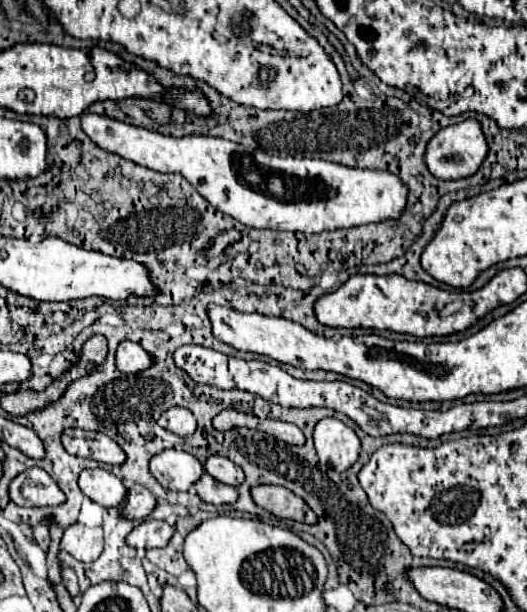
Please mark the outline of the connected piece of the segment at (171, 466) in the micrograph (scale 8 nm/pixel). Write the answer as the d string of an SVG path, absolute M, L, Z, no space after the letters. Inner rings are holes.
M179 450L155 454L149 468L157 482L167 490L189 490L203 474L203 464L195 456Z

